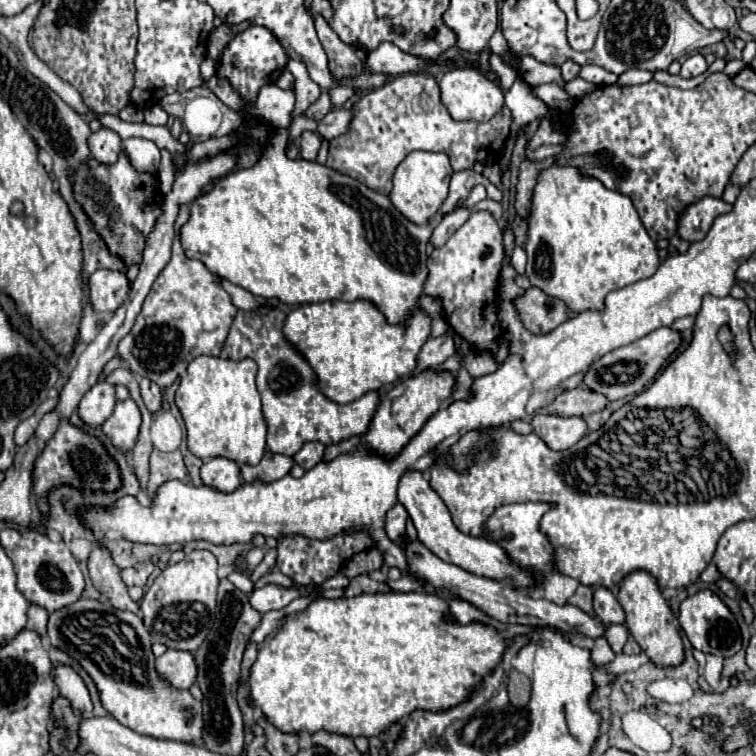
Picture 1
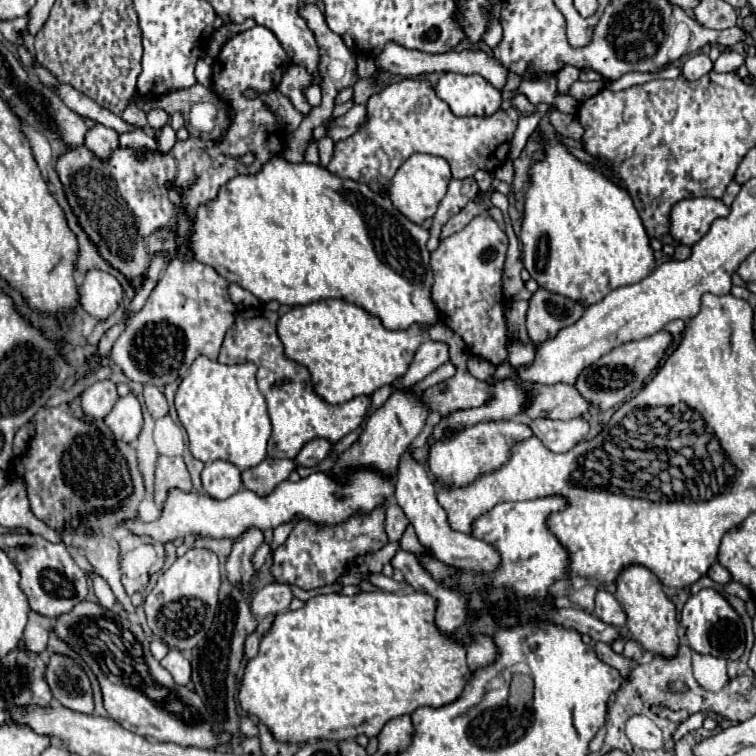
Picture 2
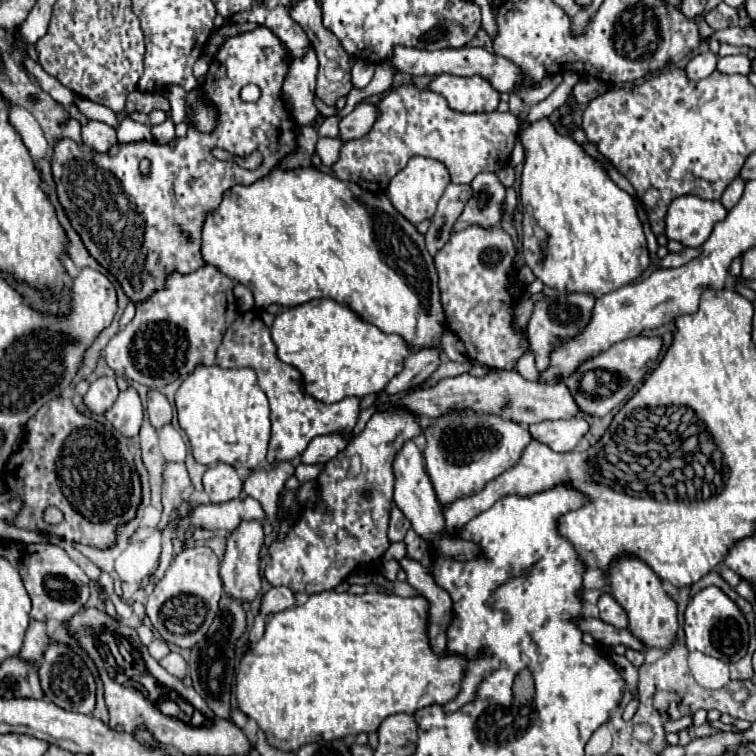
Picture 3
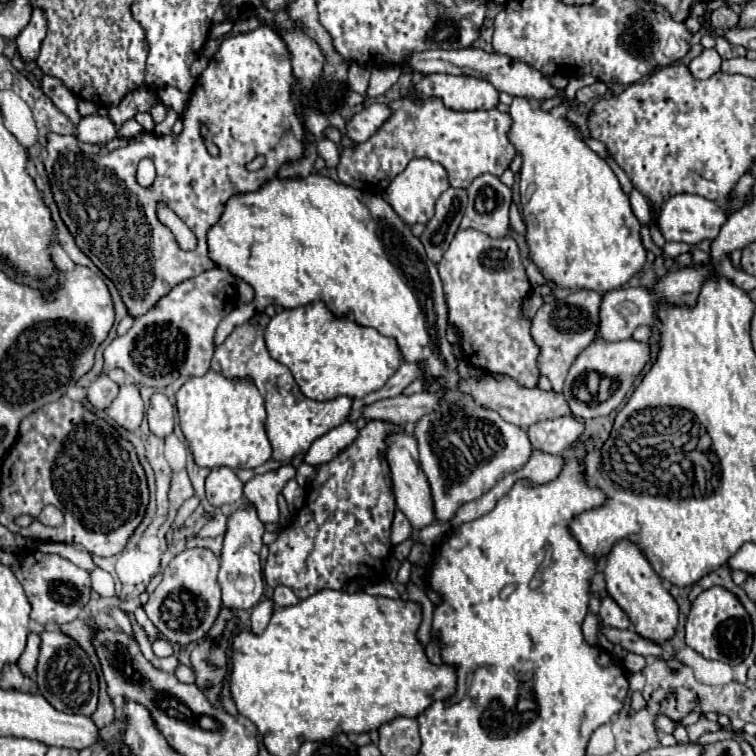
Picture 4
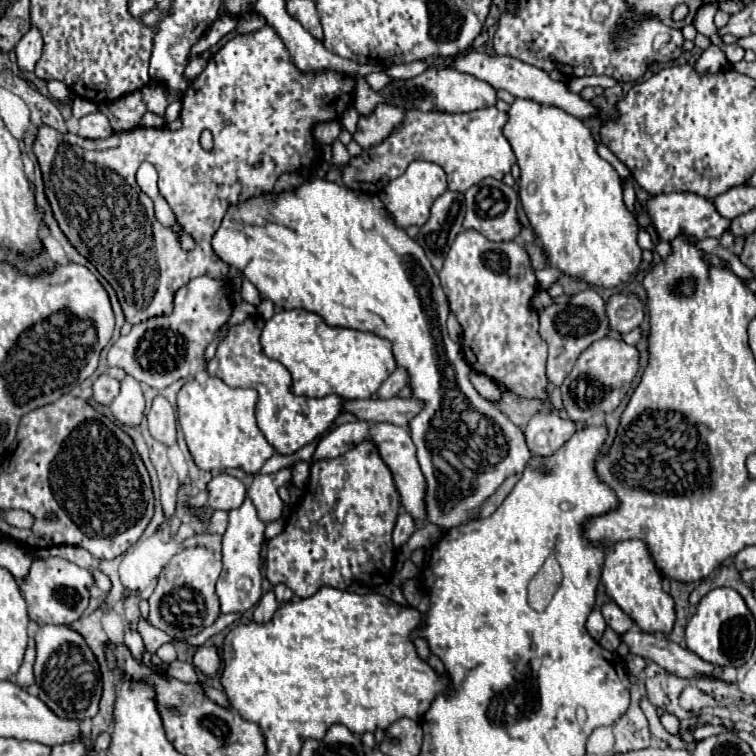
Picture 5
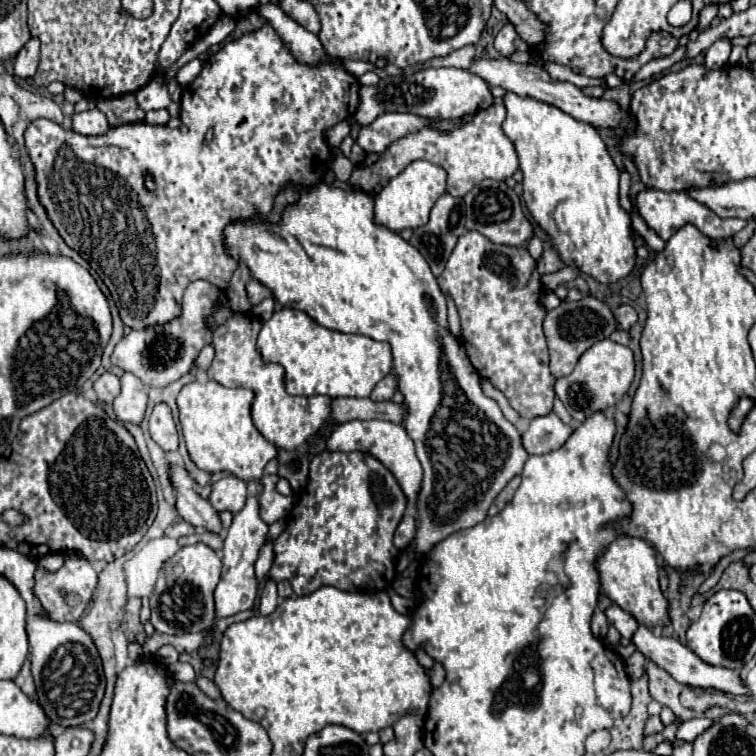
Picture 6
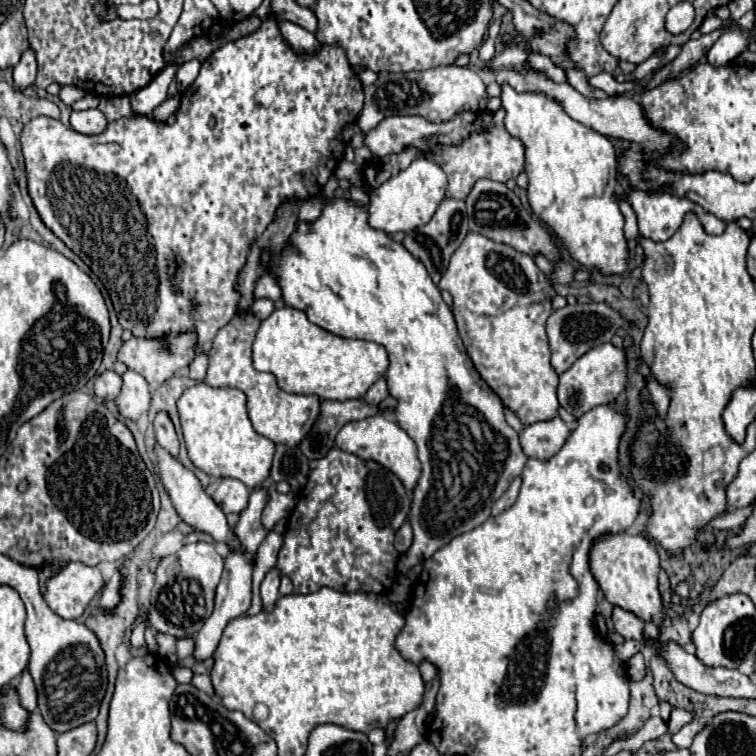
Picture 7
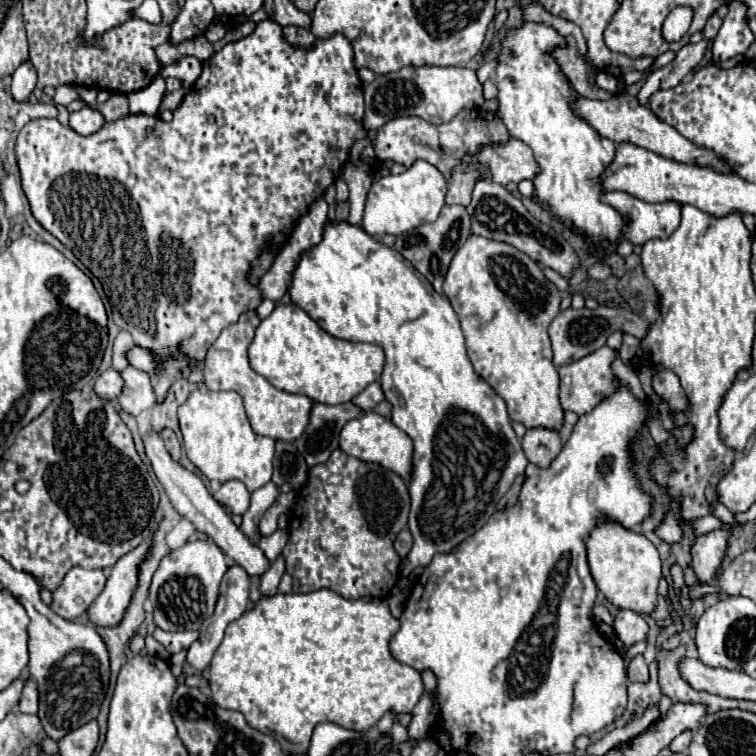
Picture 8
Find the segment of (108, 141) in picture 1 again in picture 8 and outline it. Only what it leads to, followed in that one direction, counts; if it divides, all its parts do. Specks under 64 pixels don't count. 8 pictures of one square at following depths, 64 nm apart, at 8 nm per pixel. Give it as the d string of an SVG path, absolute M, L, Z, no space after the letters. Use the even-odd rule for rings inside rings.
M82 108L82 110L70 114L70 128L82 136L90 136L90 134L98 132L102 126L104 126L102 114L92 108Z

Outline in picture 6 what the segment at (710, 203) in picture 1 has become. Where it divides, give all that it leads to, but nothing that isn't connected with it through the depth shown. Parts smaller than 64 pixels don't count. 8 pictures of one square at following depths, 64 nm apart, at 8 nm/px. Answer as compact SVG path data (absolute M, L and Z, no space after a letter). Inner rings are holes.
M646 188L642 192L636 194L634 204L638 208L638 214L642 216L642 220L648 224L650 230L654 230L662 240L668 240L678 228L682 228L686 222L692 222L694 226L698 226L698 230L702 234L706 234L708 238L726 238L732 236L736 232L740 232L746 222L738 220L738 218L726 218L722 220L720 216L716 216L710 208L698 204L696 200L692 200L686 192L662 192L662 190L654 190L654 188Z

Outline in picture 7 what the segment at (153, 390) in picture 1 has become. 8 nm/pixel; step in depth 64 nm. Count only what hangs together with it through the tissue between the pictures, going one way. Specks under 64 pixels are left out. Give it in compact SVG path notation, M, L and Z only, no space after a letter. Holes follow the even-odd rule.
M158 414L154 420L154 432L156 440L162 448L166 448L172 456L178 456L178 436L174 432L174 426L166 414Z

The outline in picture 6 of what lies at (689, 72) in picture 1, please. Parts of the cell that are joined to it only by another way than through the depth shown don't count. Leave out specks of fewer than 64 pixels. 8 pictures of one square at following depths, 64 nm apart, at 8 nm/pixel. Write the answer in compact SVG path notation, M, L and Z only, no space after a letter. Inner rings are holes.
M730 38L716 40L716 44L712 44L704 54L704 66L710 68L710 70L726 68L730 52L732 52L732 40Z

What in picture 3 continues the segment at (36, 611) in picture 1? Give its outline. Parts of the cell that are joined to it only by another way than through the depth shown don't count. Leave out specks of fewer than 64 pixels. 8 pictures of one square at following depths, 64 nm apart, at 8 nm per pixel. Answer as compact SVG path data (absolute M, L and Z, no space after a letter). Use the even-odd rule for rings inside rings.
M32 620L28 626L28 632L26 632L26 638L24 638L24 646L20 650L20 658L28 664L40 662L40 658L46 650L46 642L48 642L46 624Z

